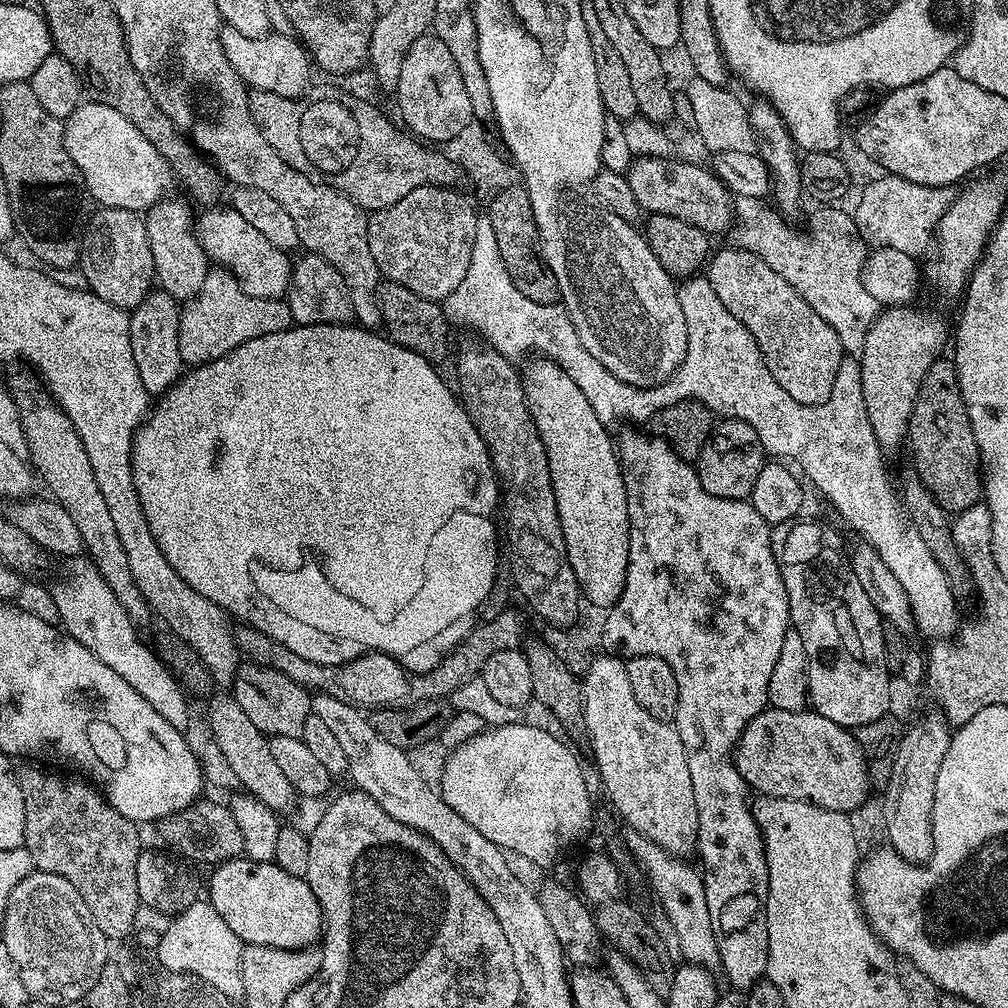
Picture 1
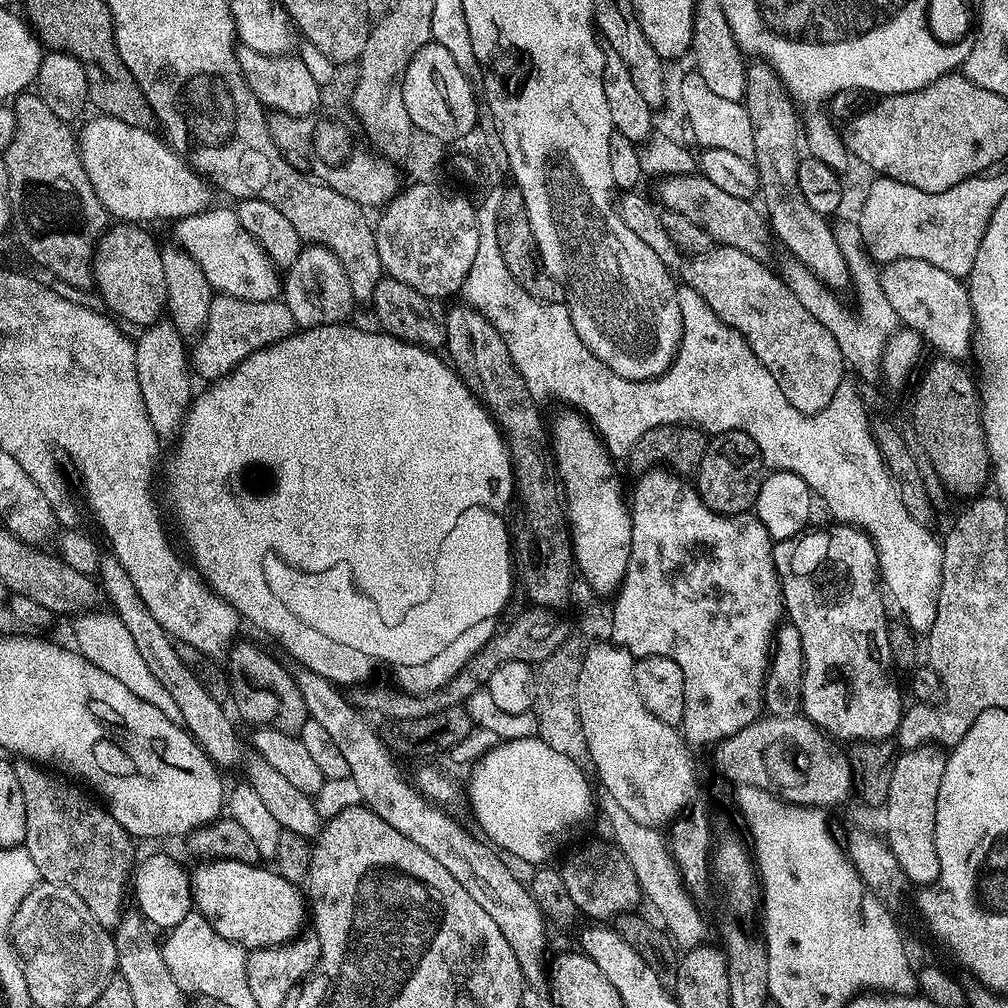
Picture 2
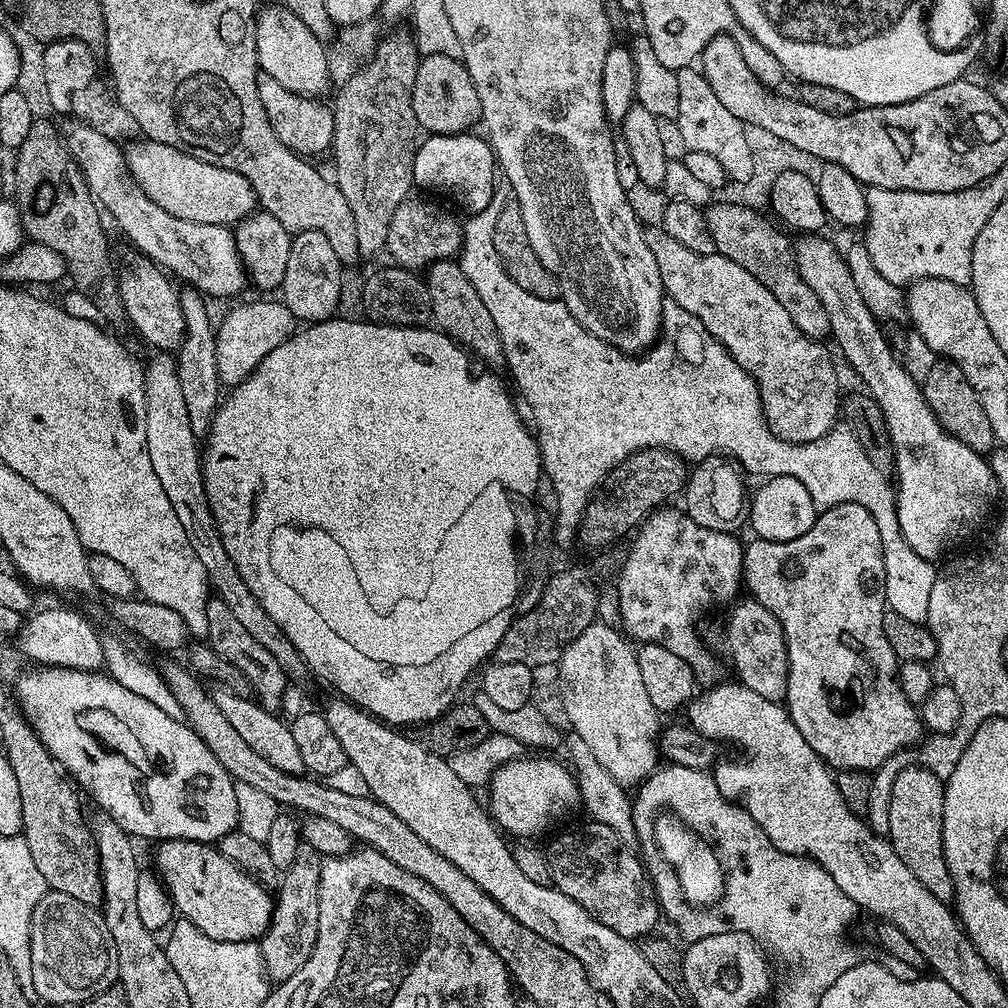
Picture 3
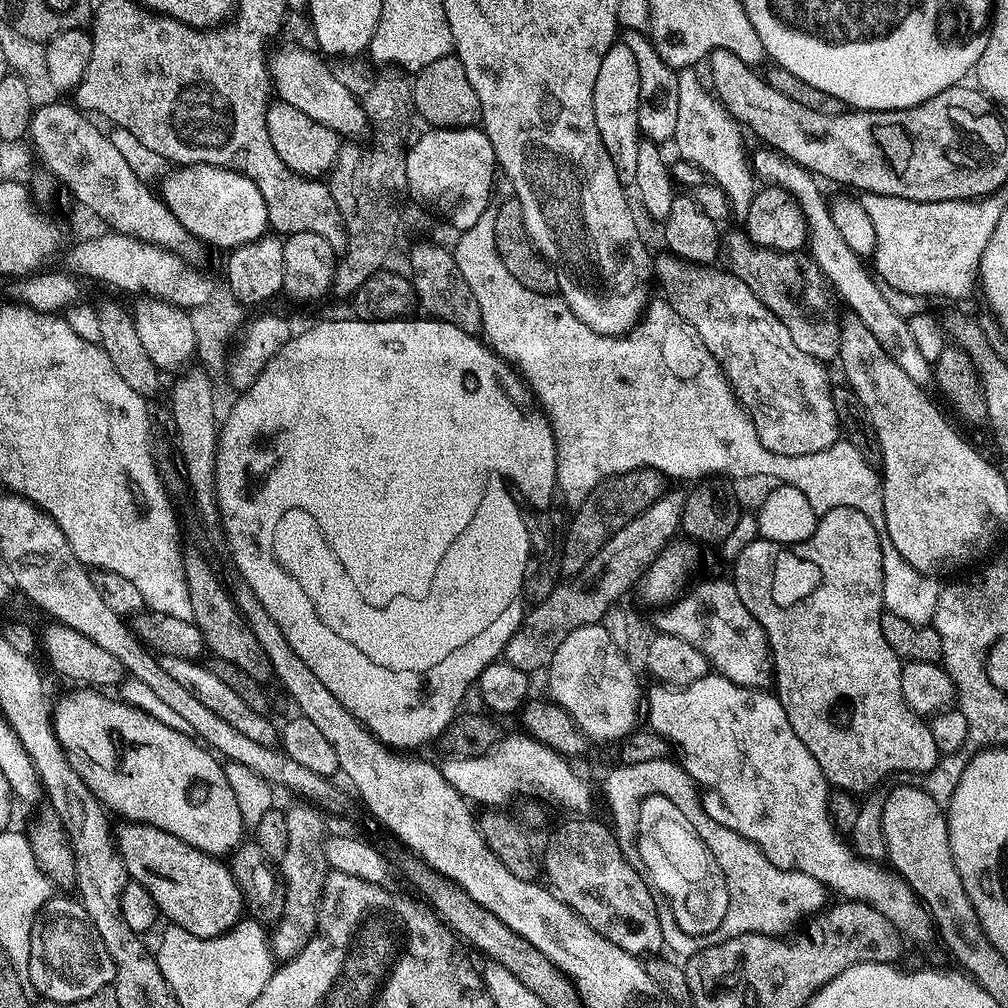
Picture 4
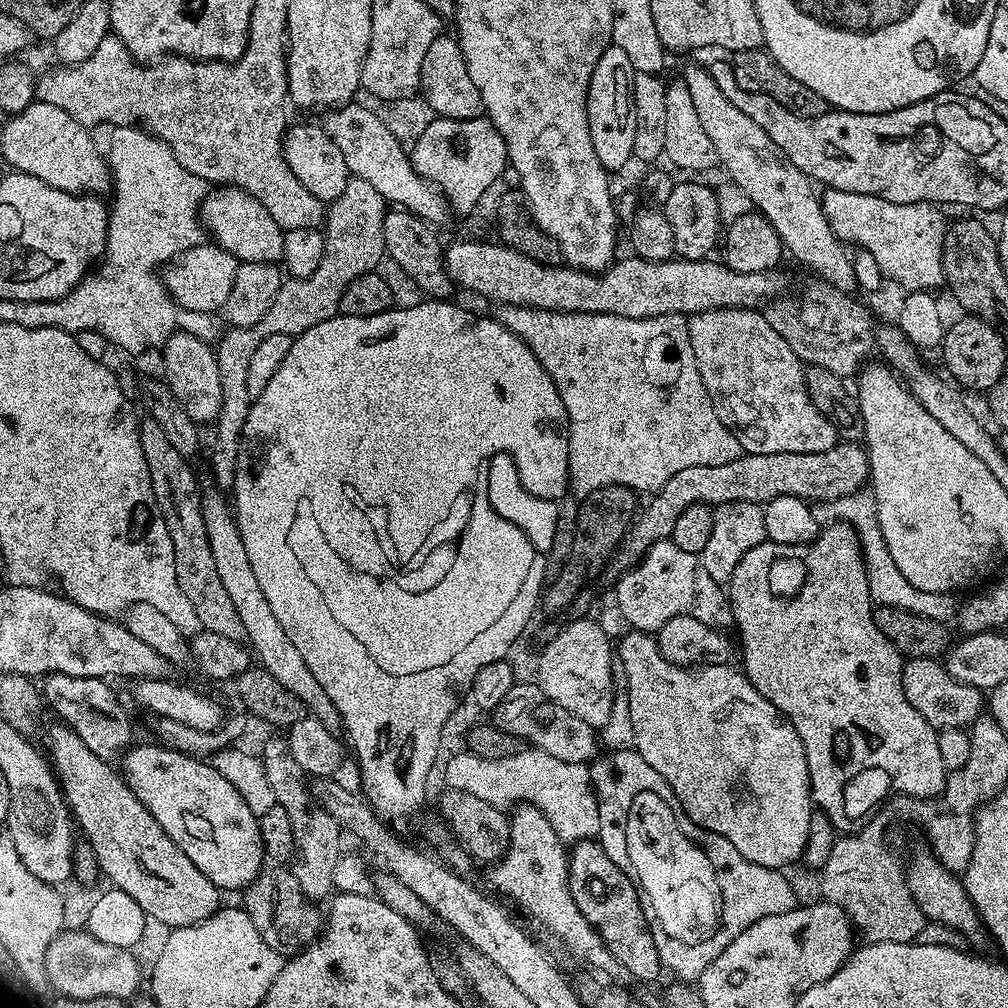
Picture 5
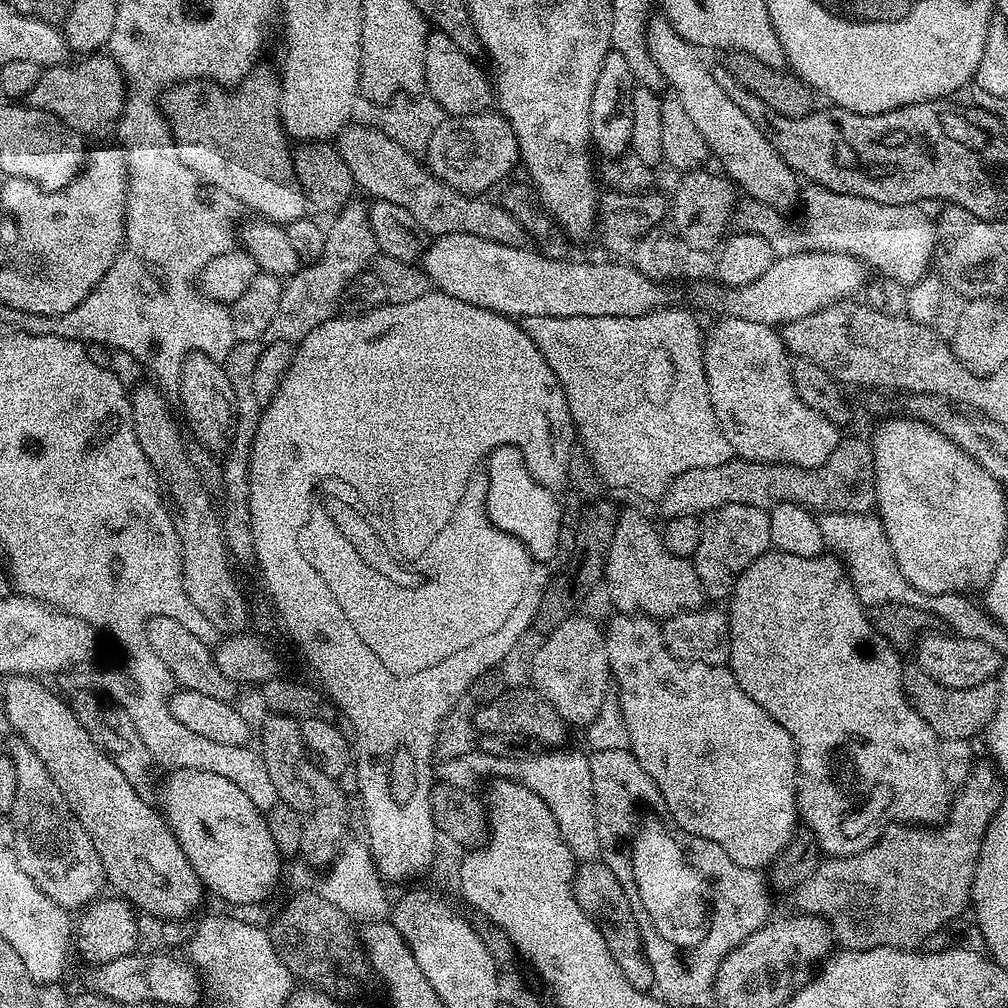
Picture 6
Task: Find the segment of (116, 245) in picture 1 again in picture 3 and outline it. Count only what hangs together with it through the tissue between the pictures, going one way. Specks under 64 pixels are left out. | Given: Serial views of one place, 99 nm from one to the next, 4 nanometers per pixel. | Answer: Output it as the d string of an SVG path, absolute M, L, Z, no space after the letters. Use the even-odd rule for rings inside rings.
M147 258L137 259L125 272L119 273L120 297L127 323L156 350L176 350L184 340L184 319L180 292L169 273ZM169 280L169 281L168 281ZM172 284L173 285L172 285Z

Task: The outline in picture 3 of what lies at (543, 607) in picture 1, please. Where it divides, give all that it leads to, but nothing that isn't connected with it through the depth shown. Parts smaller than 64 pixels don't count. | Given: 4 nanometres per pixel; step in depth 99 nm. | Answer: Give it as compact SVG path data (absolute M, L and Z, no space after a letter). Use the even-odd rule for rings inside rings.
M451 259L429 264L426 269L426 283L432 299L432 320L435 327L452 337L461 348L467 348L475 359L485 365L503 365L504 351L498 338L498 330L494 326L494 318L490 318L490 310L486 310L482 298L478 298L478 290L470 286L470 278L462 274L459 263Z

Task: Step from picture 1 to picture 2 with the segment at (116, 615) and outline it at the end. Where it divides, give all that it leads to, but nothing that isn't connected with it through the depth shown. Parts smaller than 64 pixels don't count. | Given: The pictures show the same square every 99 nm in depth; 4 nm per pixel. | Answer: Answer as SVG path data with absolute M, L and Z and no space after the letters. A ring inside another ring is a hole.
M112 610L104 611L88 611L75 617L77 644L75 647L80 655L85 656L94 666L98 666L98 670L106 670L106 674L114 674L114 678L118 678L122 686L127 686L134 694L138 694L142 702L150 702L150 706L158 706L158 710L162 710L166 718L179 721L178 705L174 703L174 698L170 698L166 686L162 686L162 682L158 682L158 678L154 678L153 672L146 666L146 661L142 659L142 654L138 651L132 635L126 630L122 618L118 618Z

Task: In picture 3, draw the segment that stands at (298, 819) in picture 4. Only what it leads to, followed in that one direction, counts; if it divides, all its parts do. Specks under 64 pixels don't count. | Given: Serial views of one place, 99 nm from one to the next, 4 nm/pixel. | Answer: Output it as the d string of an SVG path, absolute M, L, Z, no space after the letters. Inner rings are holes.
M301 843L296 856L279 877L280 893L275 893L272 923L260 937L260 957L264 974L273 985L298 974L298 970L310 958L314 942L318 938L318 882L322 857L310 845Z

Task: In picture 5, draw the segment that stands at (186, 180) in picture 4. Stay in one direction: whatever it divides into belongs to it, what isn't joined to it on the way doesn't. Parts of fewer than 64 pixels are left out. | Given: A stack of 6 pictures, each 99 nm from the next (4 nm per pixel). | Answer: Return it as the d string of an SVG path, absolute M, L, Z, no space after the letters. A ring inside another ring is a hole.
M213 187L200 206L200 218L207 235L240 262L276 262L284 255L284 232L278 222L274 222L272 215L264 211L262 202L240 188Z

